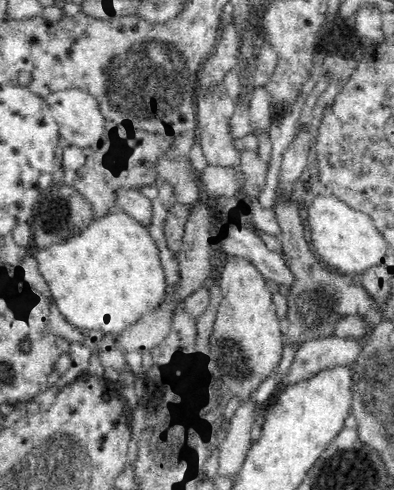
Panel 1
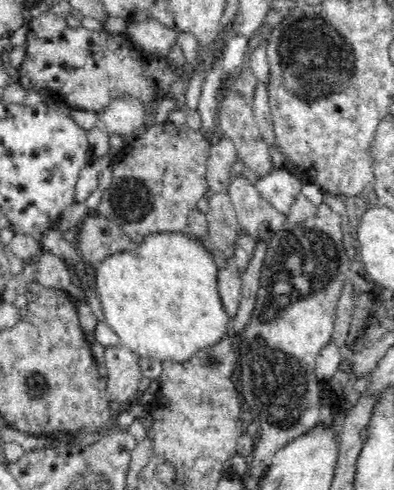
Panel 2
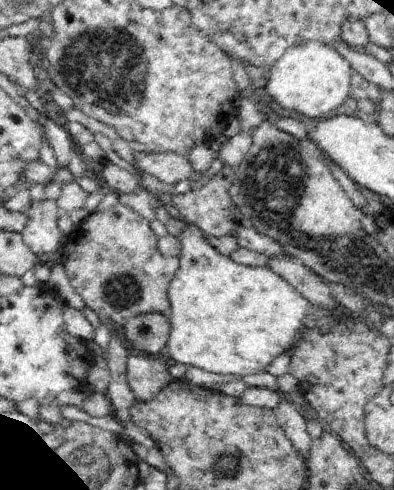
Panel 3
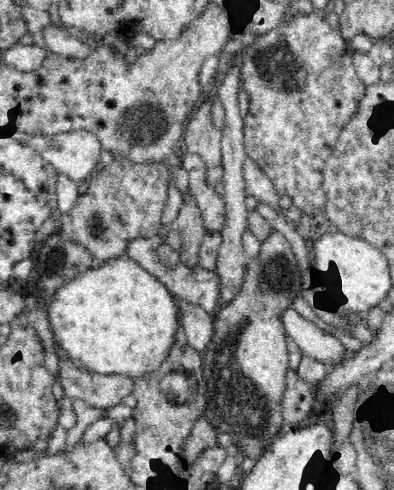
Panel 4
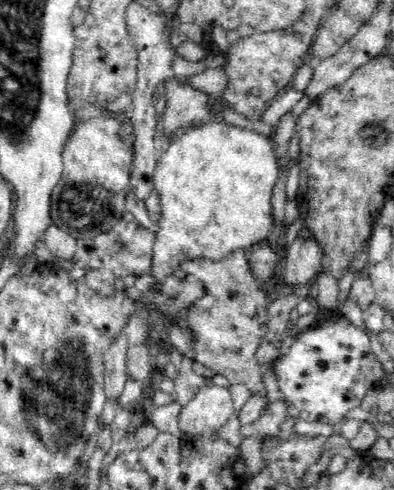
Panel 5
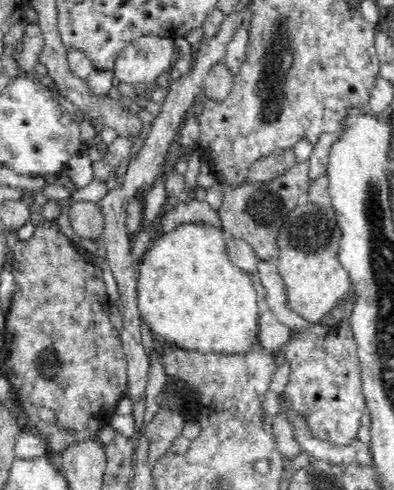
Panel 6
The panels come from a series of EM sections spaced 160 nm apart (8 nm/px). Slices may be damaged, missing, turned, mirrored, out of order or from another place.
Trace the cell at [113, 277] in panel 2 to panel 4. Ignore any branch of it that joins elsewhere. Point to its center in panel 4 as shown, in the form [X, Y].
[118, 319]

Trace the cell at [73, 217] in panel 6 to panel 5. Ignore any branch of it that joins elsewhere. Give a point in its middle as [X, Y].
[302, 263]

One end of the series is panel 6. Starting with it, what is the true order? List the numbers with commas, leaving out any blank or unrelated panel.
6, 5, 3, 2, 4, 1

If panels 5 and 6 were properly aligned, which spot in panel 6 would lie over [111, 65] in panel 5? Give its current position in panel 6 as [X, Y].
[317, 383]

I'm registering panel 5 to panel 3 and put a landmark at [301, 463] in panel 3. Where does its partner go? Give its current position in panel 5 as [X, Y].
[348, 68]

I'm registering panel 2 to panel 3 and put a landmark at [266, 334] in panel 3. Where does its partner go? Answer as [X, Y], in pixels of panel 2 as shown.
[179, 342]

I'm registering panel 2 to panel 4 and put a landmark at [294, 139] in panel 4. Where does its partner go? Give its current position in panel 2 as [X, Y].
[330, 119]

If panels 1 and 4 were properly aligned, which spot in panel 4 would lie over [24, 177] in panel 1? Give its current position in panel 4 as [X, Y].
[18, 224]

